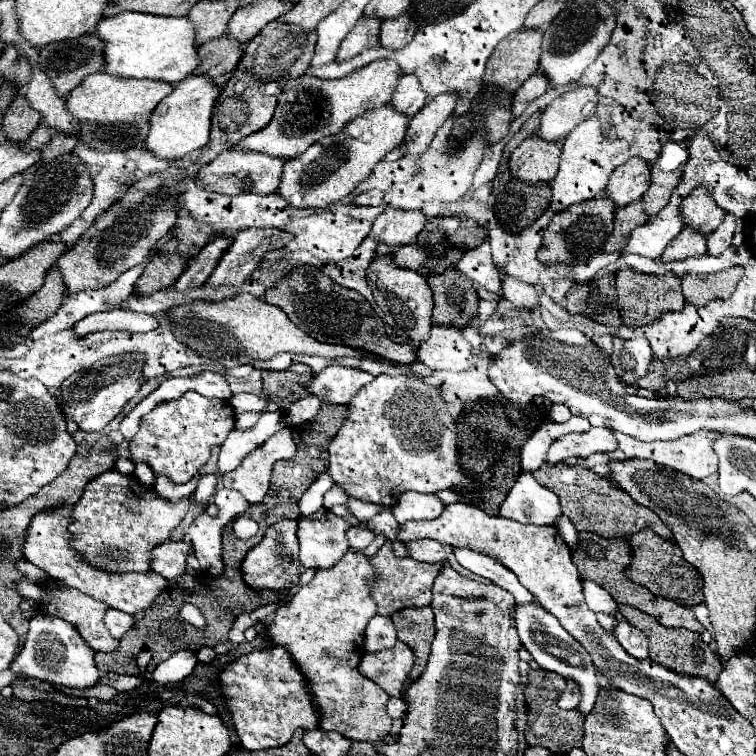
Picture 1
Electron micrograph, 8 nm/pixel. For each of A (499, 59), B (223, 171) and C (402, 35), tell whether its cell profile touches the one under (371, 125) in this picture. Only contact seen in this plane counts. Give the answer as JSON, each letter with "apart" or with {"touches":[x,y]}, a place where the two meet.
{"A":"apart","B":{"touches":[282,175]},"C":"apart"}

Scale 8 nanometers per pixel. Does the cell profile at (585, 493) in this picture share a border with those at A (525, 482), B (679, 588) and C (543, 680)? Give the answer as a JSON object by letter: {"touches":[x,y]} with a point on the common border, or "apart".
{"A":{"touches":[549,490]},"B":{"touches":[651,530]},"C":"apart"}

